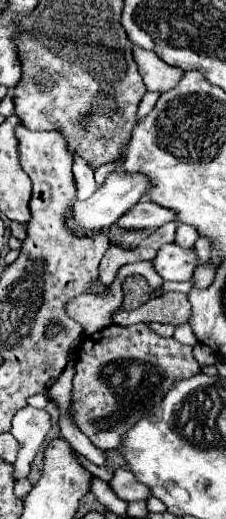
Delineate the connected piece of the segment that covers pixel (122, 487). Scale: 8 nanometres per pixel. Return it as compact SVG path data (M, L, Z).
M128 467L116 469L110 487L126 503L150 497L150 489L144 483L138 483L138 479L134 479L134 475L132 475L132 471Z

